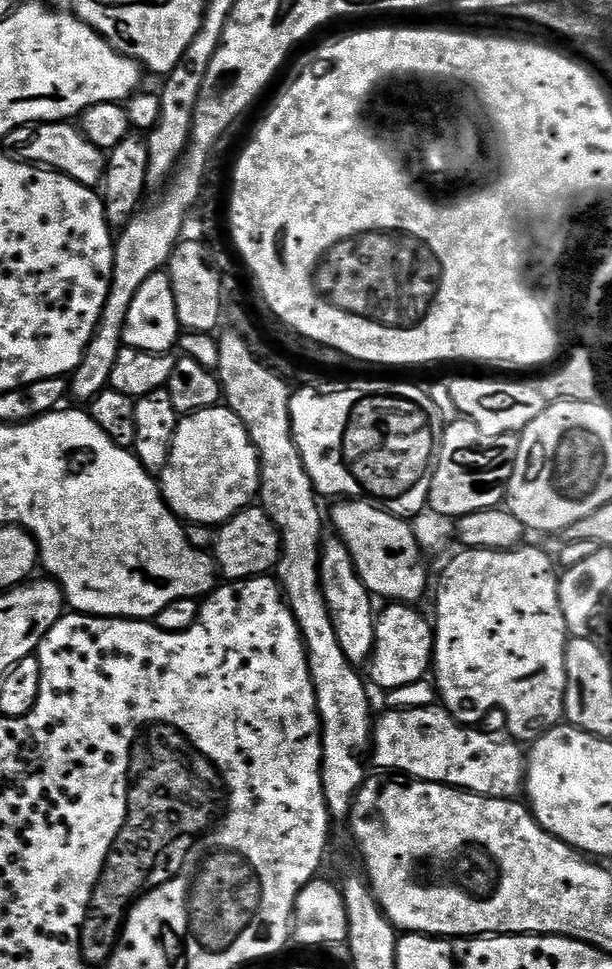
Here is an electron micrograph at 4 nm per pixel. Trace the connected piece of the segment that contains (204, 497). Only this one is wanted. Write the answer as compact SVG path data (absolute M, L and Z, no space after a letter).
M226 406L189 412L176 425L170 458L158 483L168 507L188 524L225 524L257 499L260 459L246 426Z

